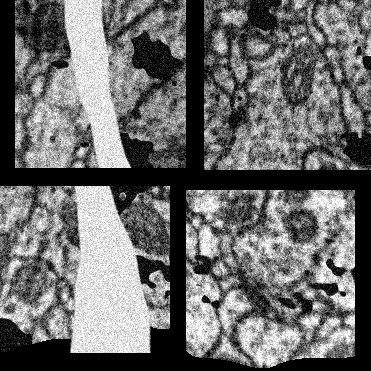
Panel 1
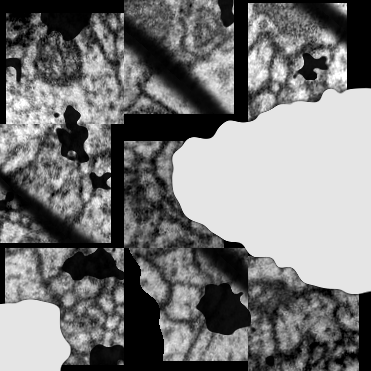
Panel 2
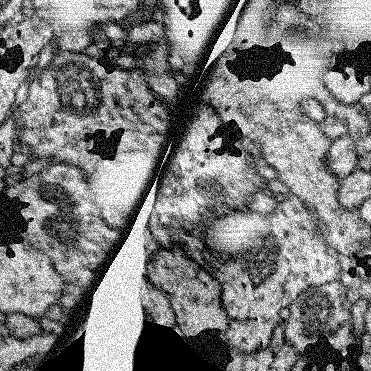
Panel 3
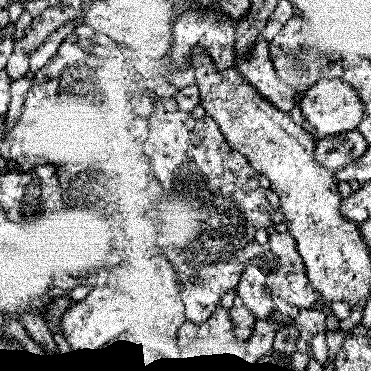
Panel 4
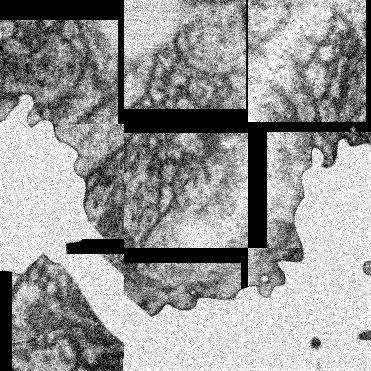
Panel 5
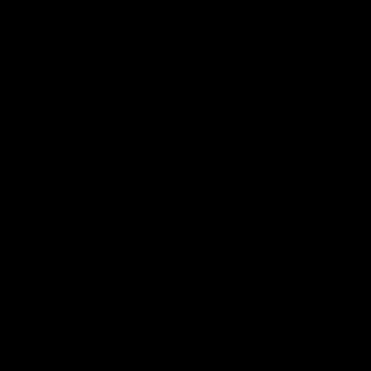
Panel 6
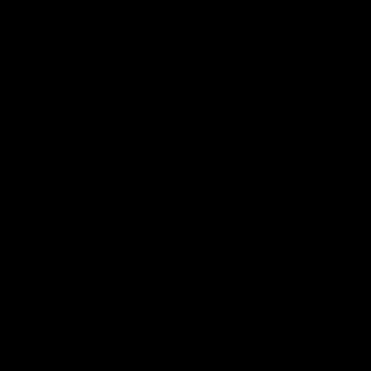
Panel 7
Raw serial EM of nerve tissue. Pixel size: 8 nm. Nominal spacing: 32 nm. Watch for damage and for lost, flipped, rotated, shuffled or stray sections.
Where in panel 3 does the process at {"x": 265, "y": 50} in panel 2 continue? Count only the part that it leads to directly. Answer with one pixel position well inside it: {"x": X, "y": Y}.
{"x": 319, "y": 329}

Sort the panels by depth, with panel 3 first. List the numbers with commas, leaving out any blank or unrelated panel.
3, 1, 4, 5, 2

